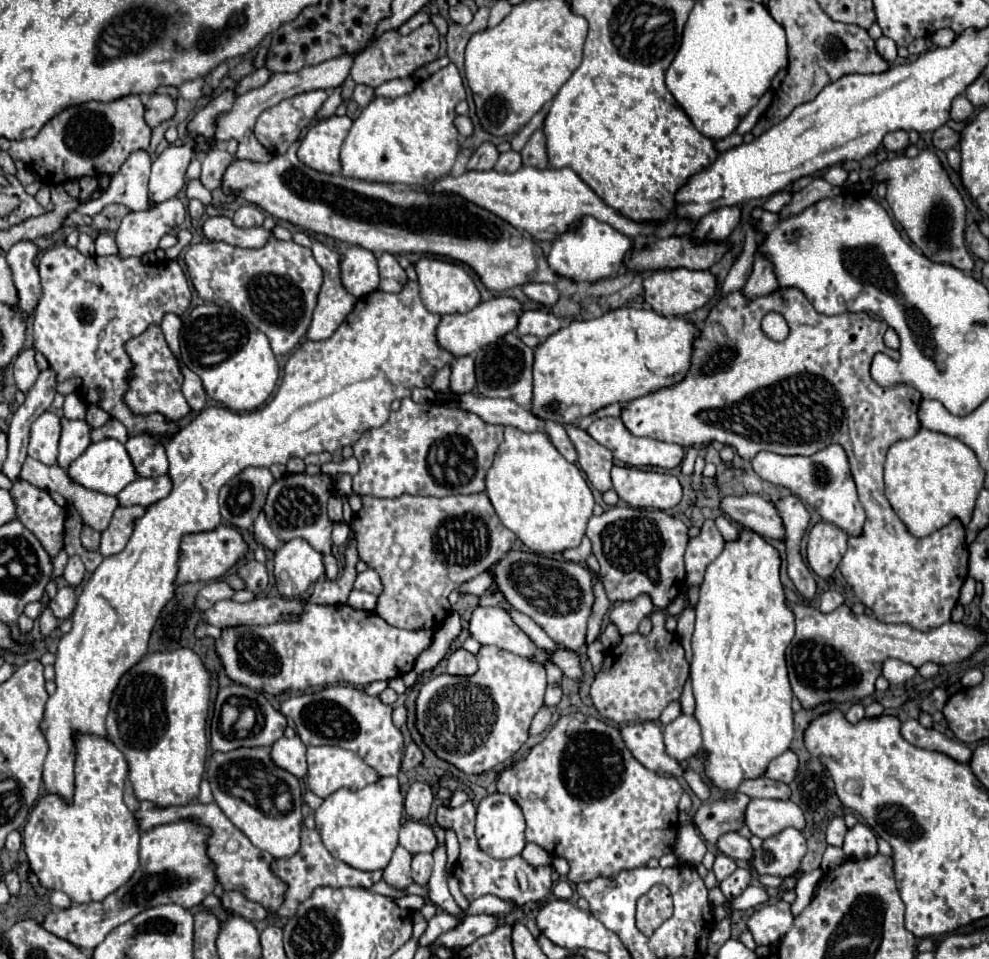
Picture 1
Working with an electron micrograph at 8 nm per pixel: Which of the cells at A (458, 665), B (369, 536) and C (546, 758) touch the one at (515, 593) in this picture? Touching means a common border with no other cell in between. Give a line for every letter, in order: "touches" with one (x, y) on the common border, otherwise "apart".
A: apart
B: touches (504, 555)
C: apart

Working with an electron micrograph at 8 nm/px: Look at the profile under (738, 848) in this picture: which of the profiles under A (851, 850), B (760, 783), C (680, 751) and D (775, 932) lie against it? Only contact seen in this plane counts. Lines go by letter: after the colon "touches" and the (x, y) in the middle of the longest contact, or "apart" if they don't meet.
A: apart
B: apart
C: apart
D: apart

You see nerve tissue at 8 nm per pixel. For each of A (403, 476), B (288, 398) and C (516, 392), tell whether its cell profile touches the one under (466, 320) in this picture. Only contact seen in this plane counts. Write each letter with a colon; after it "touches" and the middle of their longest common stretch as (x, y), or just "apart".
A: apart
B: touches (438, 342)
C: touches (493, 342)

